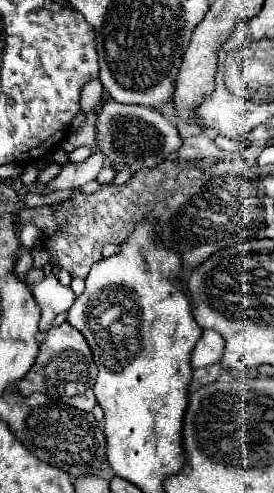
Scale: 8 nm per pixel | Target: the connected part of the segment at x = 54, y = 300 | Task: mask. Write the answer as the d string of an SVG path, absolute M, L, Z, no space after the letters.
M55 274L45 276L45 280L35 284L31 290L41 308L41 322L39 322L41 332L49 330L53 318L59 312L67 312L75 302L75 294L71 286L63 286Z

